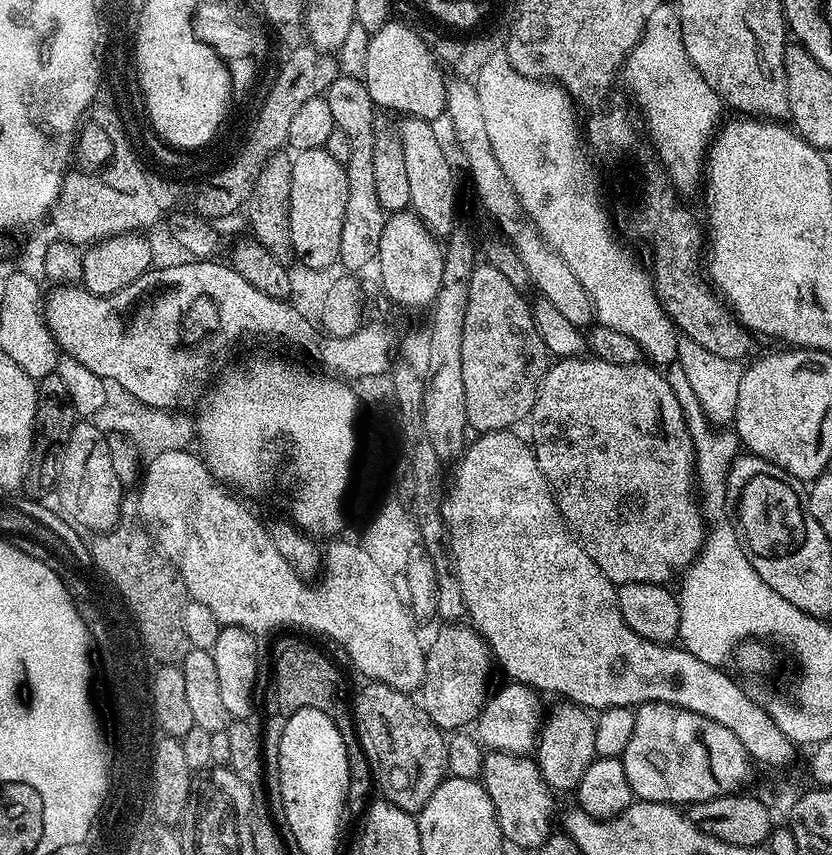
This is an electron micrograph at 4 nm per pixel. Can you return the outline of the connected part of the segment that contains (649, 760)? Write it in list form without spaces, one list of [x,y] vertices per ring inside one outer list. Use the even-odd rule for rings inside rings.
[[[662,702],[641,704],[635,713],[634,734],[630,734],[630,742],[626,742],[622,759],[626,782],[630,782],[630,790],[637,801],[691,806],[715,796],[731,796],[743,789],[740,787],[747,782],[754,764],[742,742],[738,742],[738,738],[734,738],[726,726],[718,726],[718,722],[702,714]]]

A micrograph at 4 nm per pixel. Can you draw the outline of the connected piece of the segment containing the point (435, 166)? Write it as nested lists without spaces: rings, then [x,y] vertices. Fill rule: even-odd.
[[[409,116],[401,121],[398,124],[398,131],[402,142],[402,159],[406,161],[406,183],[410,186],[411,211],[416,213],[419,220],[424,221],[424,225],[428,227],[433,236],[447,237],[454,227],[452,215],[456,212],[456,180],[452,177],[452,164],[448,161],[448,156],[444,153],[444,148],[440,145],[435,130],[432,129],[435,127],[429,121],[419,120],[417,116]]]

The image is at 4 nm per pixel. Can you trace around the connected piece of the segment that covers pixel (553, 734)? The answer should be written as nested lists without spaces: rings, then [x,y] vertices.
[[[560,702],[560,705],[549,716],[547,713],[534,749],[534,759],[549,788],[557,793],[571,793],[579,786],[582,782],[582,774],[586,774],[592,761],[597,759],[594,750],[595,729],[595,719],[579,704]]]

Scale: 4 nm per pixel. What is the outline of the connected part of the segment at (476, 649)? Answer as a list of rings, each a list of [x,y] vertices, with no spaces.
[[[464,624],[446,625],[426,648],[424,683],[428,685],[428,704],[423,709],[441,730],[468,726],[464,724],[475,721],[485,711],[490,696],[488,667],[493,667],[494,657],[479,631]]]

